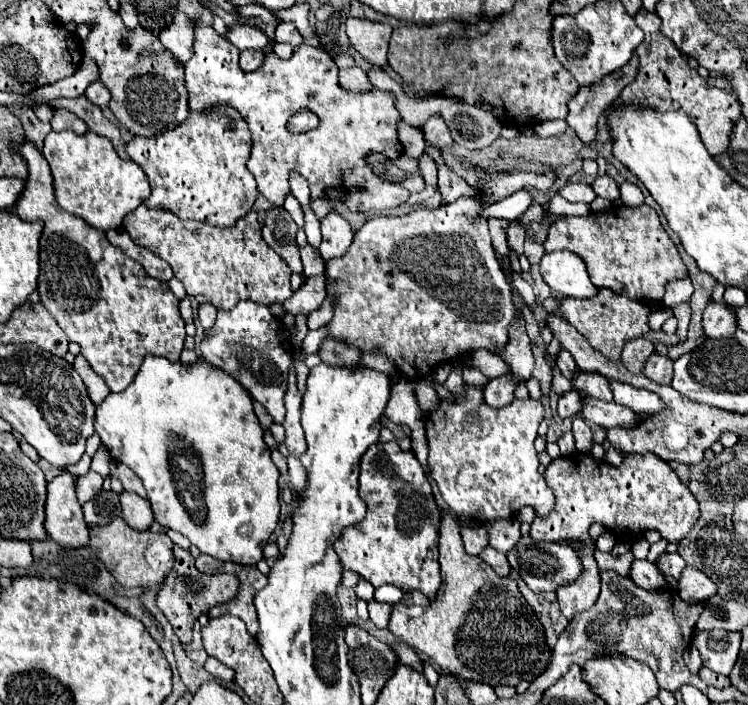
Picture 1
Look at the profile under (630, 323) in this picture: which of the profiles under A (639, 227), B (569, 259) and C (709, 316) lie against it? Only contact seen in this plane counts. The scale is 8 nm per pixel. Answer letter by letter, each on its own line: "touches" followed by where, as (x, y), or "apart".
A: touches (624, 296)
B: touches (581, 298)
C: apart

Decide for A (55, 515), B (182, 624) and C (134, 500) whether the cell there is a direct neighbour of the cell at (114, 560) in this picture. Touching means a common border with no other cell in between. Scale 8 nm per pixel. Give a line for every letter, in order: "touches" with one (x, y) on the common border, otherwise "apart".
A: touches (88, 536)
B: touches (171, 568)
C: touches (132, 527)

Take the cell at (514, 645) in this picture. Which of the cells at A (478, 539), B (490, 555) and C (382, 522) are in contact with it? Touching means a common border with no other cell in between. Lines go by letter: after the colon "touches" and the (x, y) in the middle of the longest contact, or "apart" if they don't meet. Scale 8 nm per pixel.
A: touches (463, 544)
B: touches (492, 568)
C: touches (439, 565)

